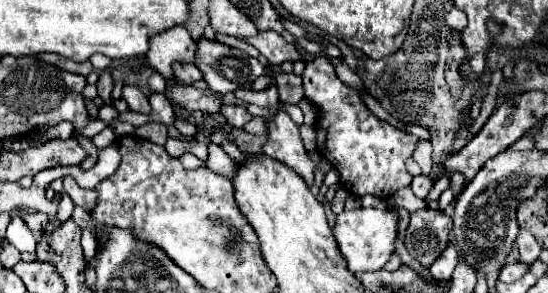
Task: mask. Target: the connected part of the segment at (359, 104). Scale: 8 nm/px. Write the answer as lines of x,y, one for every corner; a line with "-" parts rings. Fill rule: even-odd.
317,55
313,61
307,61
305,71
303,71
303,93
305,99
309,99
317,107
317,121
315,121
315,131
317,131
317,147
323,153
323,157
339,171
341,175
341,185
357,197
363,195
377,195
383,197
383,193
393,195
397,189
405,187
411,183
411,175
405,169
405,159
409,159
415,151
417,137
403,133
395,127
391,127
387,121
375,117
367,105
361,101
359,93
351,87
347,87
343,81
339,81
333,63
325,55

